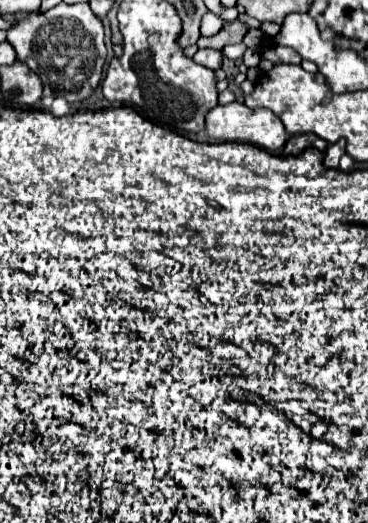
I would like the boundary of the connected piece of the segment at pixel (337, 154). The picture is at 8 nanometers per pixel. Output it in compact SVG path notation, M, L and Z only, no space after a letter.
M338 141L338 143L334 143L334 145L330 145L328 149L326 149L326 153L324 153L324 165L328 167L328 169L338 169L338 163L340 163L340 157L344 155L344 147L346 147L346 141Z

